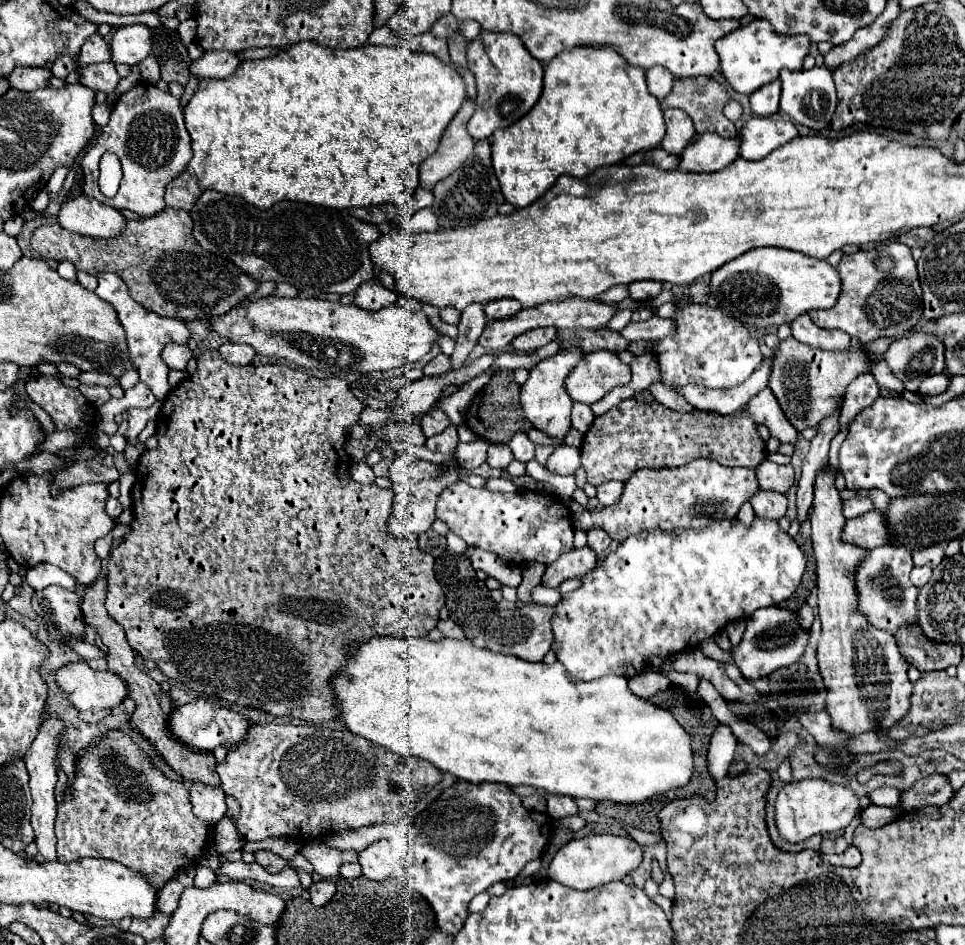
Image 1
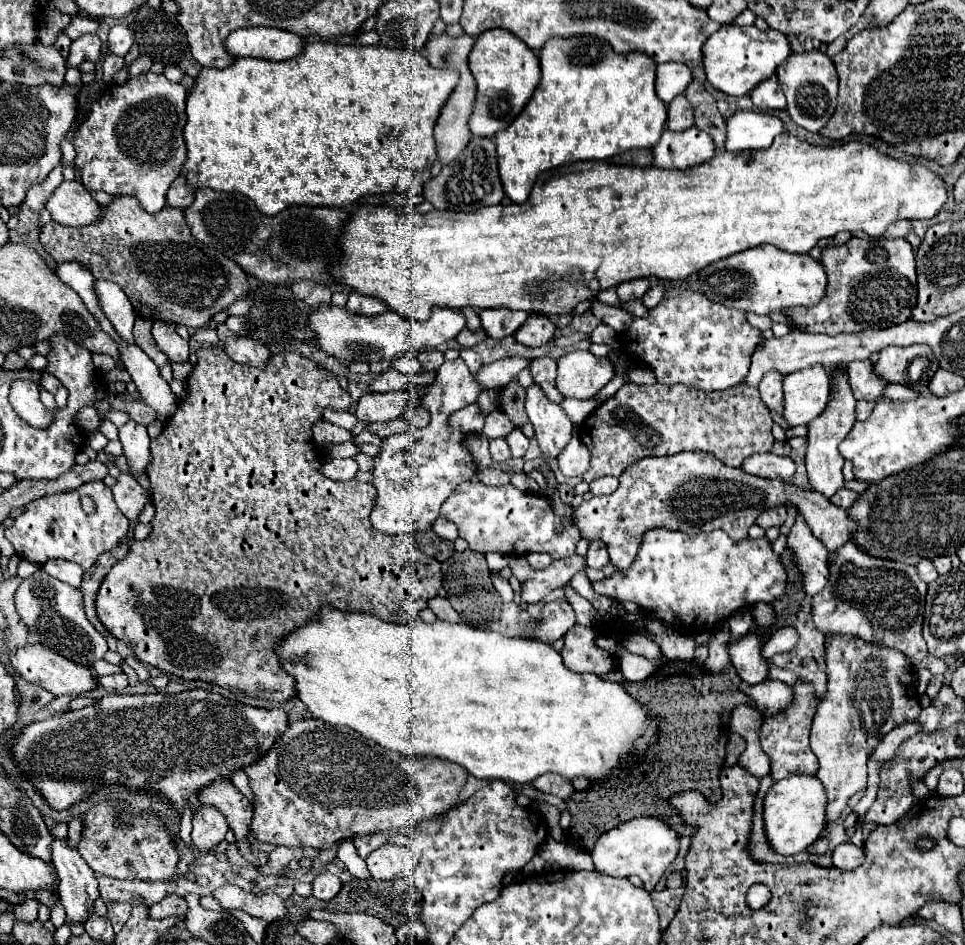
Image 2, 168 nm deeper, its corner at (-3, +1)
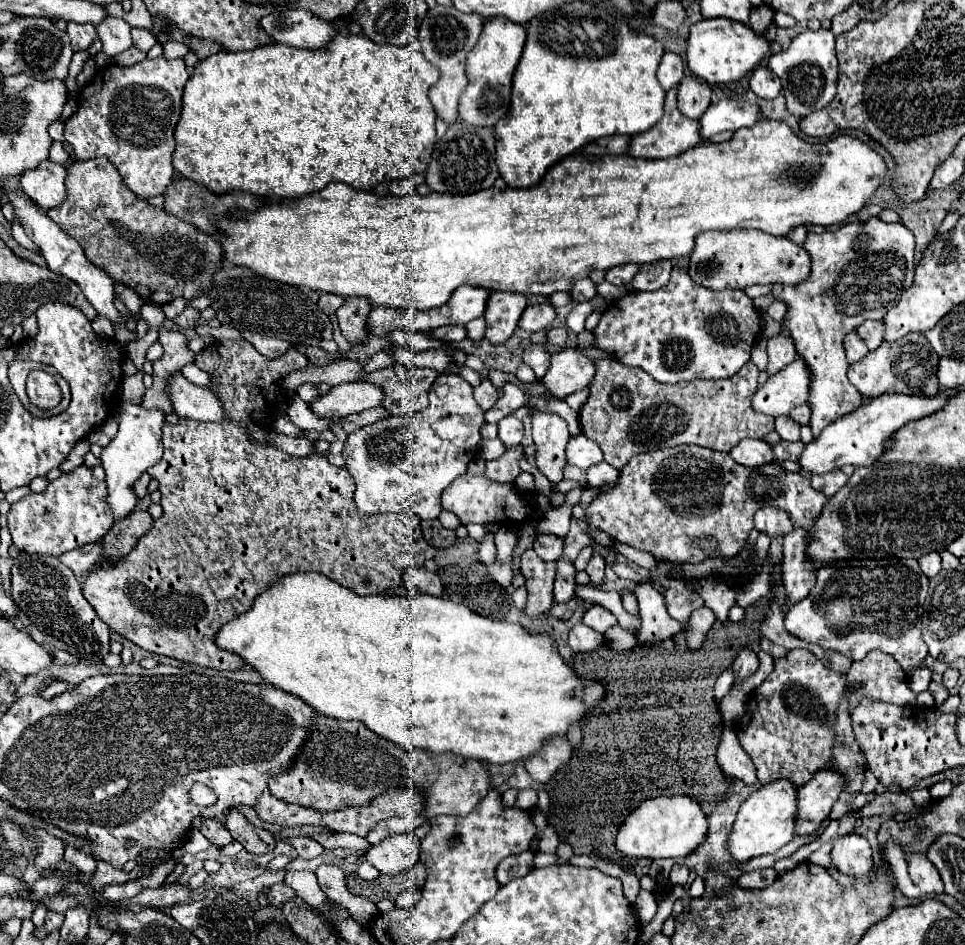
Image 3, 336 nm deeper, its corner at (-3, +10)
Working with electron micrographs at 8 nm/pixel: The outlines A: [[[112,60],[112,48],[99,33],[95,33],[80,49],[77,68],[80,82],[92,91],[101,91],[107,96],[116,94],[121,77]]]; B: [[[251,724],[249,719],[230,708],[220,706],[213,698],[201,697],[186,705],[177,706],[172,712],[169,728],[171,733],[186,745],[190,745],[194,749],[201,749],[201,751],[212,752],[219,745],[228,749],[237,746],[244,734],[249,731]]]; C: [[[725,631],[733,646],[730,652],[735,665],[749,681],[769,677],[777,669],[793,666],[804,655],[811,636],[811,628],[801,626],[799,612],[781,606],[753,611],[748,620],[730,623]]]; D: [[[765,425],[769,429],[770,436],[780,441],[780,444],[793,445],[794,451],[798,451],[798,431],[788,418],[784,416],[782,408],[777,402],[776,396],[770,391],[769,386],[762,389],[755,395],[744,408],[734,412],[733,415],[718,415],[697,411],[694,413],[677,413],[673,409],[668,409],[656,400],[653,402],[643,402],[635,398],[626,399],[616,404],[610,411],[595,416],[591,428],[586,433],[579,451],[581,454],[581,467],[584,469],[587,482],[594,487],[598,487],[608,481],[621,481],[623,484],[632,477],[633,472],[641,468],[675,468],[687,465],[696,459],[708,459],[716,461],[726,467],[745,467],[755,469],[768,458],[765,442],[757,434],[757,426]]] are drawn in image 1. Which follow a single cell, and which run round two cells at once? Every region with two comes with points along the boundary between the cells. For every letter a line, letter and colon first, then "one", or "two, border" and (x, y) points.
A: two, border (110, 62), (105, 61), (77, 66)
B: one
C: two, border (747, 620), (740, 641), (733, 648)
D: two, border (732, 415), (747, 415), (755, 422), (756, 426)

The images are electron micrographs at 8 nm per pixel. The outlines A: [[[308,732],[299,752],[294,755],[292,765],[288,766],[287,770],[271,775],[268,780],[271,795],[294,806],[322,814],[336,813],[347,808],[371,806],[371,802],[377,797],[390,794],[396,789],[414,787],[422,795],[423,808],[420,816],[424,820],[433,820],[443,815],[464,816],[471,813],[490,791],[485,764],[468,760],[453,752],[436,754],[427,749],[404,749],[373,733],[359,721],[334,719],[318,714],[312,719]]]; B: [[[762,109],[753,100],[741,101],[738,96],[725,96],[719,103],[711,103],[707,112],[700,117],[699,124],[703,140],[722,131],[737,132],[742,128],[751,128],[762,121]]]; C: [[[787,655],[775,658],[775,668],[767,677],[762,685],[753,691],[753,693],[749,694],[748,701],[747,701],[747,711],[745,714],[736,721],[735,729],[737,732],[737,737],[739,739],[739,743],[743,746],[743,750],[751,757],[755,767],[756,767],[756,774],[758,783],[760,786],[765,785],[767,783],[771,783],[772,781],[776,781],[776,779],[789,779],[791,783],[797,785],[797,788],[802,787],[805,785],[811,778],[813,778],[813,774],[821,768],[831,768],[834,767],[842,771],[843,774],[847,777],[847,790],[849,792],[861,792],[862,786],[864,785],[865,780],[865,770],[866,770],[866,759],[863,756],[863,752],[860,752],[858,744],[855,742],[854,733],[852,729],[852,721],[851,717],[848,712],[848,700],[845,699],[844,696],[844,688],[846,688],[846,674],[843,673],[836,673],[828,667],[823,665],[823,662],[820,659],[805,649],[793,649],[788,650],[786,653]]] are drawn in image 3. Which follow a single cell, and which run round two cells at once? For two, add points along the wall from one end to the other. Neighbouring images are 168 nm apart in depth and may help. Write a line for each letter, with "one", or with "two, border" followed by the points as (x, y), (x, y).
A: one
B: one
C: one

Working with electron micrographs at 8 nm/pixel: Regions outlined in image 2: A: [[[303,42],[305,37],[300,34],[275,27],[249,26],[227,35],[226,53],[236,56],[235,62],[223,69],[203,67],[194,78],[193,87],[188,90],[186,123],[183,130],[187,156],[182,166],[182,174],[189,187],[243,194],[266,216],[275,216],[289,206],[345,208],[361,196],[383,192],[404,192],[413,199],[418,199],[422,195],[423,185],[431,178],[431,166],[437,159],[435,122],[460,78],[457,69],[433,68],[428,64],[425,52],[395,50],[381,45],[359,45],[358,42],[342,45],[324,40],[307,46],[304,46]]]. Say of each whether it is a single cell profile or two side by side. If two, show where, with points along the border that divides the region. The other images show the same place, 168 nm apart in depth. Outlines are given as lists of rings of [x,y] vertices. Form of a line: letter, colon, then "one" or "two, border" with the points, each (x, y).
A: two, border (305, 46), (300, 53), (288, 59), (272, 60), (251, 56), (239, 56), (236, 58)

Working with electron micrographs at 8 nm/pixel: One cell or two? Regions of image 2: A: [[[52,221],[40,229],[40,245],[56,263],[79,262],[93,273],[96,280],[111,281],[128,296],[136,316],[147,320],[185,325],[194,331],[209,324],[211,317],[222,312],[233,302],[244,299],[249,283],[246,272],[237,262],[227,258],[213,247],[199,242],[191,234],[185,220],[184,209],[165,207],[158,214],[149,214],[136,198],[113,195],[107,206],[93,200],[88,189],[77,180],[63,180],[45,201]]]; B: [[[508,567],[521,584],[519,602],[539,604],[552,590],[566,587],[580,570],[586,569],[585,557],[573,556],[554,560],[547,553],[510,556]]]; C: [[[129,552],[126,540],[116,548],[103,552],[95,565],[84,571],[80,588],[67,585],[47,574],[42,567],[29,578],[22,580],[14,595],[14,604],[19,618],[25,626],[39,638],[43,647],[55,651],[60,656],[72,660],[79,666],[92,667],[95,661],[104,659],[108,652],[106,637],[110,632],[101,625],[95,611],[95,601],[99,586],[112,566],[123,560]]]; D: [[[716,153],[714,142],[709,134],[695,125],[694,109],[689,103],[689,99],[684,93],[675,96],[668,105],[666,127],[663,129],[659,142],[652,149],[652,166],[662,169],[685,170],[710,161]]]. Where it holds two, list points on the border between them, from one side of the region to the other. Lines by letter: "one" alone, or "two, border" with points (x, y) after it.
A: two, border (101, 205), (101, 213), (97, 219), (87, 225), (73, 226), (52, 221)
B: two, border (525, 555), (526, 561), (533, 568), (537, 569), (541, 569), (554, 561)
C: two, border (80, 588), (86, 617), (96, 629), (106, 636)
D: two, border (694, 125), (680, 131), (673, 131), (665, 127)

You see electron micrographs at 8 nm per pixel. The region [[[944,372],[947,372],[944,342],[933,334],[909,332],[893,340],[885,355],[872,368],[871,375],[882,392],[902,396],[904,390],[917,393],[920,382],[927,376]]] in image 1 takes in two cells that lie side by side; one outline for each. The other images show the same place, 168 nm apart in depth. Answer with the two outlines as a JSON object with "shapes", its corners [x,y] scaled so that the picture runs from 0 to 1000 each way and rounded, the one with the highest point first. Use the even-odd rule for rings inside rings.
{"shapes":[[[[942,351],[925,360],[914,378],[938,413],[946,416],[961,398],[981,394],[978,362],[967,353]]],[[[913,378],[912,382],[906,386],[903,397],[905,397],[906,402],[914,415],[935,419],[938,407],[921,392],[920,385],[917,384],[917,379]]]]}

